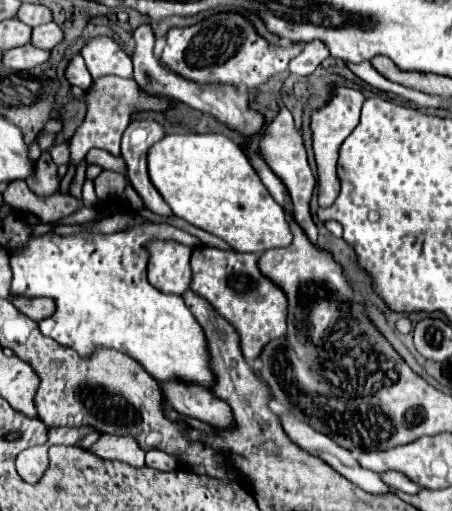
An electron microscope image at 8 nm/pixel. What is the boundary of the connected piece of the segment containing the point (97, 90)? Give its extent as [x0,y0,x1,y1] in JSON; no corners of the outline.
[68,76,174,166]

